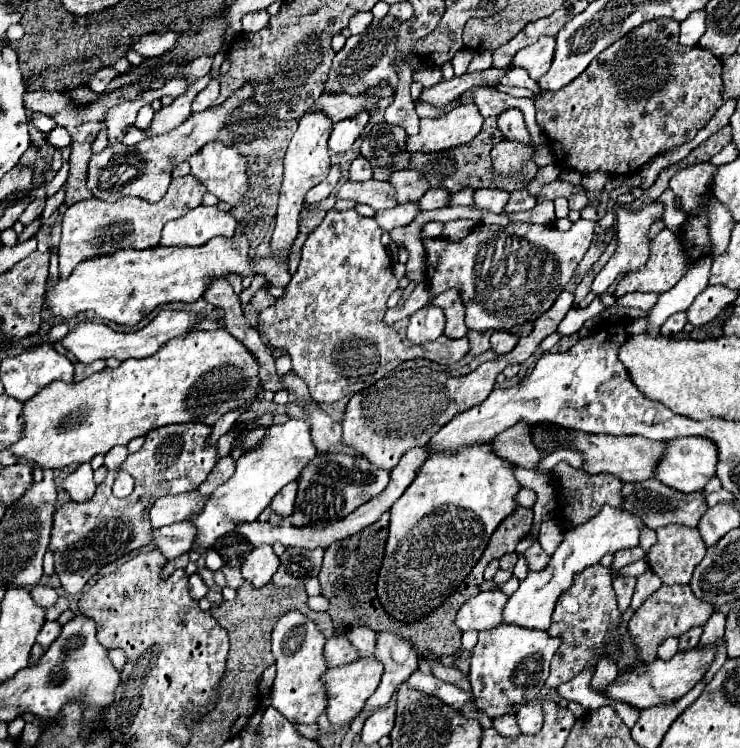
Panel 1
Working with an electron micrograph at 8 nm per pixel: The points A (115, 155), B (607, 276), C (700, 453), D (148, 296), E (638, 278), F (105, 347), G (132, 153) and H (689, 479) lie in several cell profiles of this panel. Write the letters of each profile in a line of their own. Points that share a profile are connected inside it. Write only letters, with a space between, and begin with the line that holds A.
A G
B
C H
D
E
F

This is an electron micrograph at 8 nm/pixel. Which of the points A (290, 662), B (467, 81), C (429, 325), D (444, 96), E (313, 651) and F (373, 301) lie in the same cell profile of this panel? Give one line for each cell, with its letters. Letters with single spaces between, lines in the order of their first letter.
A E
B D
C
F

